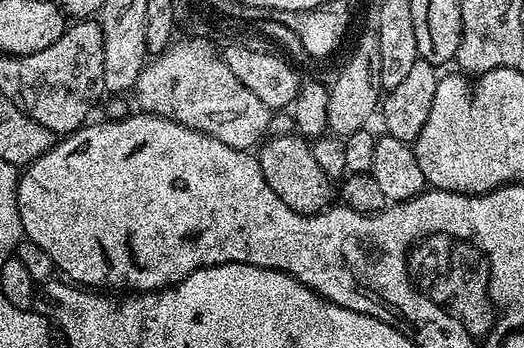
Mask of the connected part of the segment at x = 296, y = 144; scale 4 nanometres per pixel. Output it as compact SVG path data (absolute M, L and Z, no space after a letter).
M293 132L277 138L269 137L259 147L261 150L260 154L258 153L258 161L262 168L262 176L266 176L266 184L274 188L282 204L294 208L294 212L299 214L315 212L327 207L334 198L334 182L332 186L327 172L320 167L312 146L313 143L309 139Z

